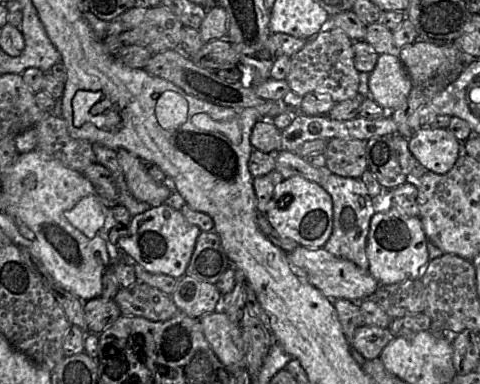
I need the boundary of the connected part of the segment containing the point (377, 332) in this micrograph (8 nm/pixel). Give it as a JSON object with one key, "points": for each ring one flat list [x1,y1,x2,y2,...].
{"points":[[362,326,349,340,349,349,353,347,366,360,376,359,393,339,388,328]]}

